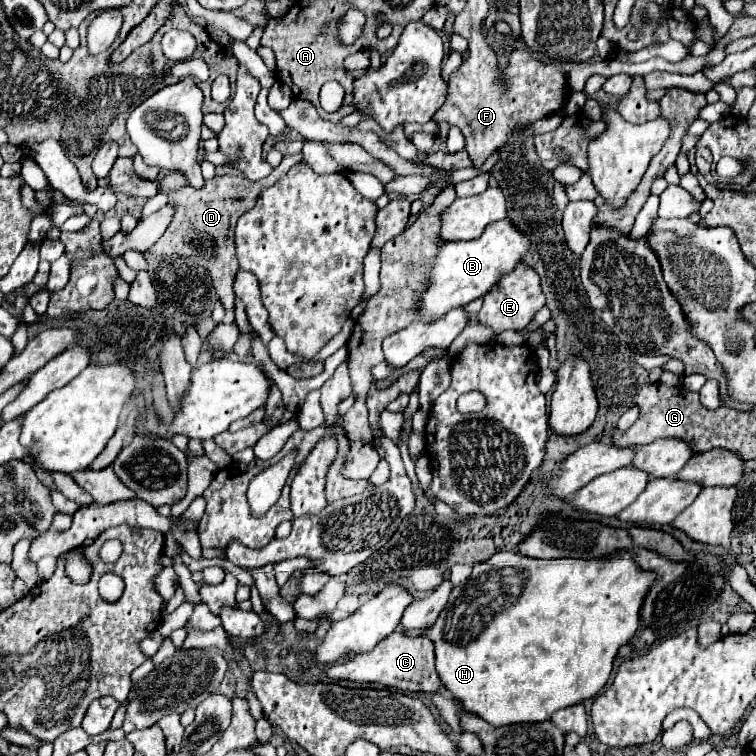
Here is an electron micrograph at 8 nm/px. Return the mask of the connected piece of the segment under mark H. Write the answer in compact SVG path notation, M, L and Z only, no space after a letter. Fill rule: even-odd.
M616 550L614 554L606 558L554 558L554 560L540 560L540 558L528 558L516 552L498 552L492 558L480 562L474 566L470 578L464 584L458 584L452 588L452 594L448 598L448 604L440 612L436 624L428 632L428 636L434 640L436 646L436 672L444 686L454 694L454 698L468 710L490 722L492 726L504 726L504 724L516 724L516 722L544 722L548 720L556 710L568 708L576 702L582 702L586 698L594 698L604 684L610 678L612 662L620 646L628 644L630 638L640 628L640 610L644 604L646 594L650 592L652 584L656 580L654 572L646 572L636 564L636 556L632 550Z

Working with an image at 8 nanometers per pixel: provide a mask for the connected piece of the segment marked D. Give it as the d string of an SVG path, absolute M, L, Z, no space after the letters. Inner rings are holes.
M300 154L296 156L286 156L280 166L262 180L248 180L244 176L214 176L212 180L204 180L202 188L190 186L188 178L180 172L170 172L162 180L158 180L158 190L168 194L168 202L174 204L176 212L172 216L170 226L162 234L162 238L148 250L154 256L168 256L168 254L178 254L186 258L198 258L198 264L204 266L210 272L212 286L216 288L216 294L222 302L224 308L234 310L234 294L232 294L232 278L236 276L236 258L234 258L234 246L232 246L232 234L236 220L248 212L262 190L270 188L276 180L280 180L286 170L294 164L300 162Z

